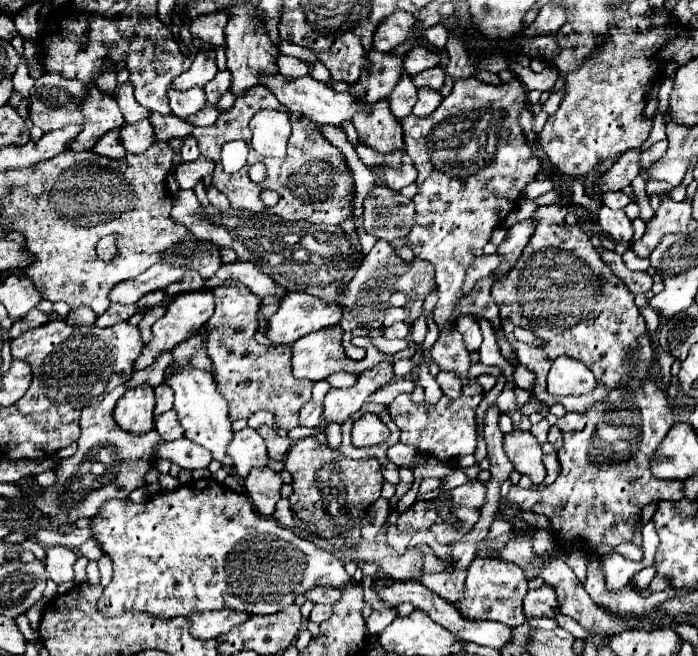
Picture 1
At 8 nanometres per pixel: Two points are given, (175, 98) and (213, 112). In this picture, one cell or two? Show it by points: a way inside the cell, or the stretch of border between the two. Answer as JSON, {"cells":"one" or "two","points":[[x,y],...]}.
{"cells":"two","points":[[188,119],[189,116],[196,114],[207,103]]}

